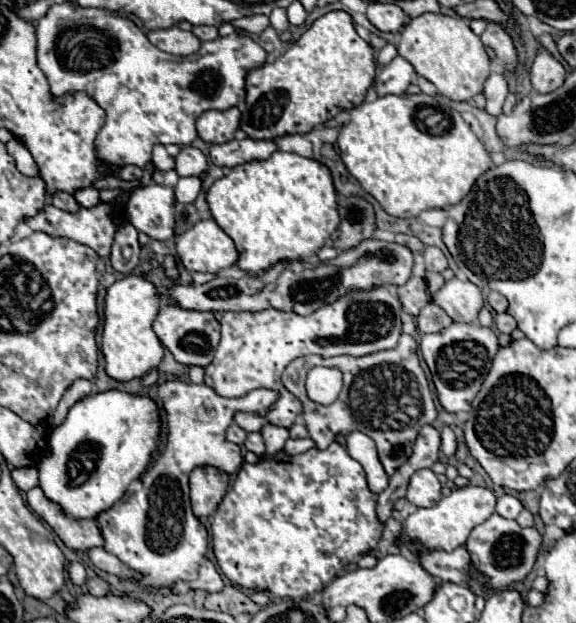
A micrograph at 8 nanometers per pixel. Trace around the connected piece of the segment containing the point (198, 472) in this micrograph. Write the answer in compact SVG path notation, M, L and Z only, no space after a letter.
M197 467L189 475L191 507L195 517L209 517L227 493L227 473L215 467Z

